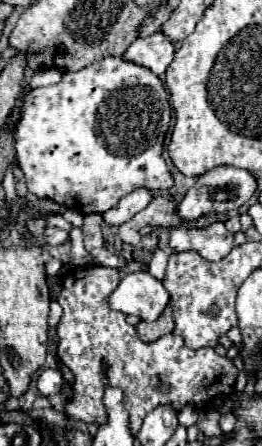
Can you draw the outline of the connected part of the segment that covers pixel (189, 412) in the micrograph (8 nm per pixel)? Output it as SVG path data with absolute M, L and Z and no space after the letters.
M187 405L185 409L179 411L179 425L191 427L191 425L195 425L195 423L197 423L197 411L195 411L191 405Z

